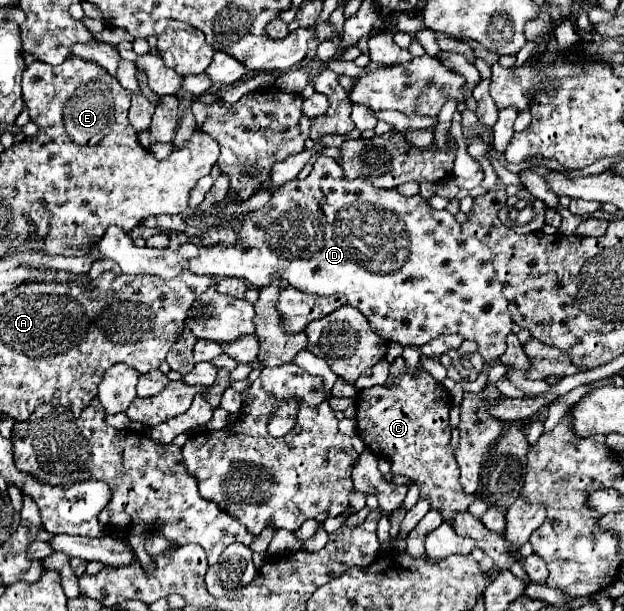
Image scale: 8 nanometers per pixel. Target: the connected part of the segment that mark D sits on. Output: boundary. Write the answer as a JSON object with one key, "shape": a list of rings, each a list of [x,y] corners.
{"shape":[[[318,157],[306,179],[284,183],[272,193],[272,199],[262,209],[248,213],[238,227],[238,239],[234,243],[218,243],[210,247],[184,243],[176,251],[136,247],[128,233],[122,233],[122,229],[112,225],[88,255],[104,255],[106,259],[116,261],[122,273],[128,275],[156,275],[172,279],[188,269],[216,279],[246,279],[258,289],[280,279],[288,281],[302,293],[338,293],[344,295],[352,307],[362,311],[370,321],[370,327],[386,341],[396,341],[404,347],[420,347],[438,335],[458,333],[462,339],[478,345],[486,363],[496,361],[504,353],[506,335],[512,331],[508,301],[502,295],[500,281],[496,279],[490,247],[466,237],[452,213],[432,209],[420,195],[404,197],[396,189],[378,189],[366,179],[346,179],[342,167],[332,157]]]}

